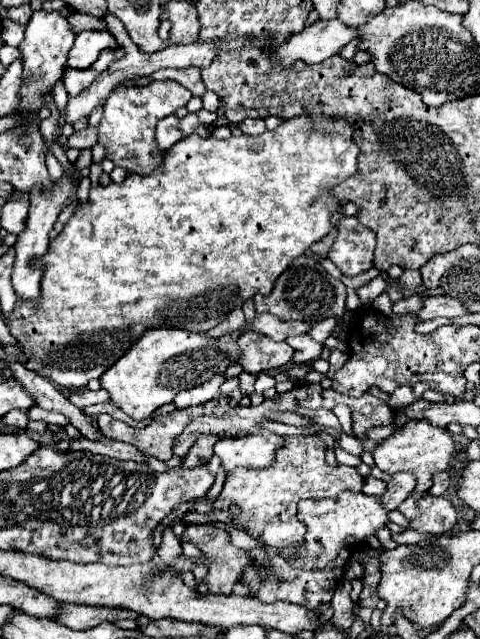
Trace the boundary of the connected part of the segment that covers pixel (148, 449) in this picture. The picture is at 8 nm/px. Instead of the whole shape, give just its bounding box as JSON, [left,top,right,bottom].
[97,397,233,461]

